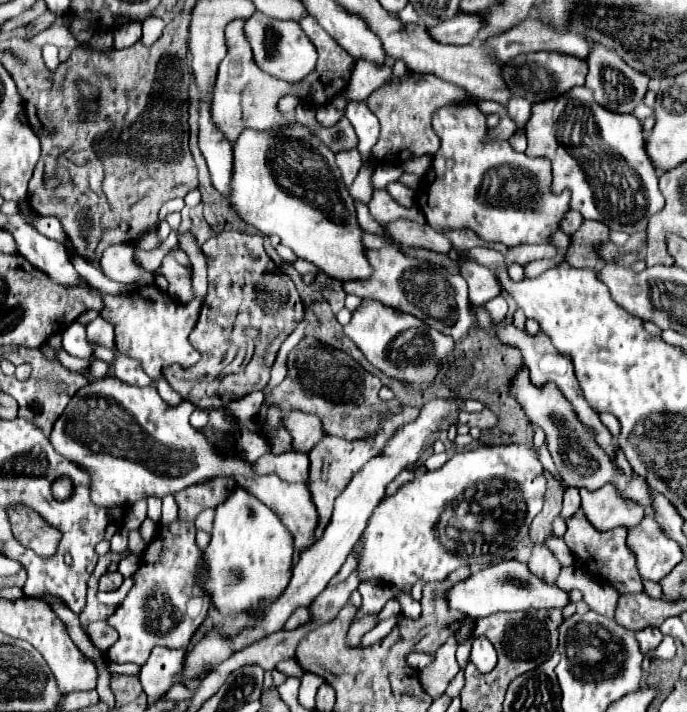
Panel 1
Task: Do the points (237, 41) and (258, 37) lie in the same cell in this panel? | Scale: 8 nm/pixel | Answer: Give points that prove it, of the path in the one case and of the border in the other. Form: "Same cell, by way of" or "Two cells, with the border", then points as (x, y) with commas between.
Two cells, with the border (246, 21), (245, 34), (251, 45), (254, 61), (257, 63), (257, 66), (263, 72), (275, 78), (299, 84)

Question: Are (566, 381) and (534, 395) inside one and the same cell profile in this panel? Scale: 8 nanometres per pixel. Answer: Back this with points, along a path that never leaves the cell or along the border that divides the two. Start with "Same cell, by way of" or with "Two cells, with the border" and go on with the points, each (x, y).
Two cells, with the border (528, 368), (531, 380), (535, 383), (535, 386), (544, 386), (546, 383), (555, 384), (574, 408)

